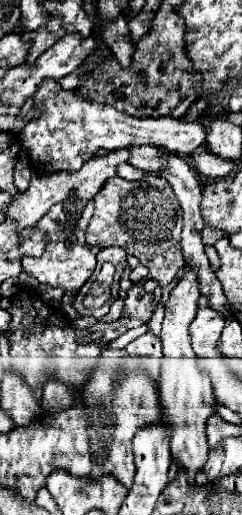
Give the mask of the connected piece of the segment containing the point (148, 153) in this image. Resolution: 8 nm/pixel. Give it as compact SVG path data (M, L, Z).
M137 145L137 147L129 147L129 165L133 165L135 169L143 169L143 171L159 171L161 165L165 165L165 157L161 155L161 149L153 147L153 145Z

